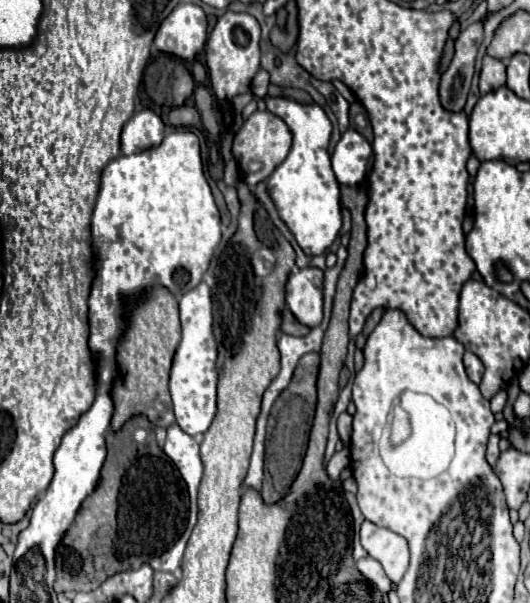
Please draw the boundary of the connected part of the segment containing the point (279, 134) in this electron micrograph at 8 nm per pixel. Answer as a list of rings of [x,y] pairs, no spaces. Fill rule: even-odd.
[[[255,111],[243,125],[241,129],[237,131],[235,139],[233,139],[233,157],[243,173],[243,181],[247,185],[257,185],[259,181],[265,181],[273,169],[287,157],[291,149],[291,131],[289,127],[273,113],[269,111]],[[251,161],[261,161],[261,171],[255,171],[251,173],[249,171],[249,165]]]

